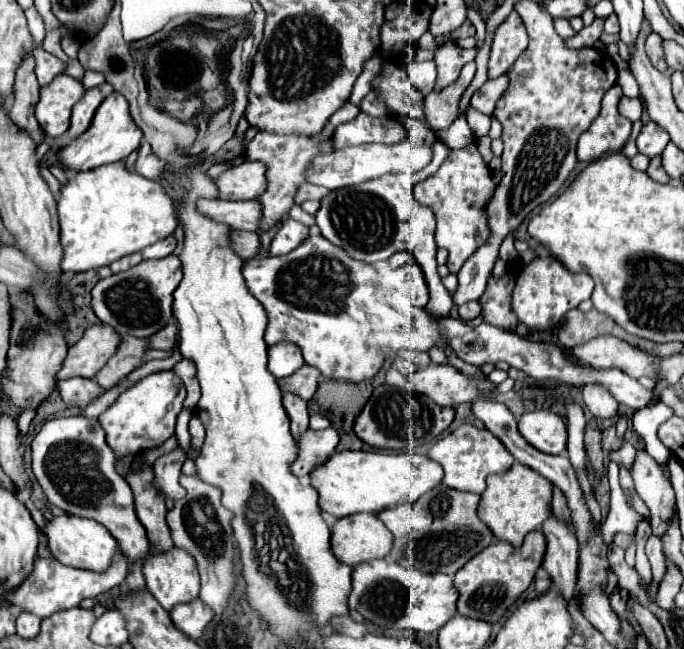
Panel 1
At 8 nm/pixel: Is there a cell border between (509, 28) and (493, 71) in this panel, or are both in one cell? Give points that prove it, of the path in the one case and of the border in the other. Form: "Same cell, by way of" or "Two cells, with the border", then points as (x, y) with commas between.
Same cell, by way of (495, 50), (495, 66)

